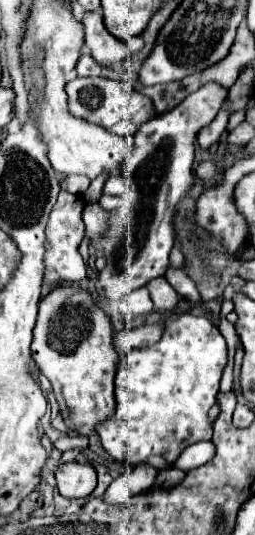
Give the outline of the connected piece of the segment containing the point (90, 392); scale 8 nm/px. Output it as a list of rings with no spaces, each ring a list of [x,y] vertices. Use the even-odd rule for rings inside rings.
[[[59,285],[41,299],[31,351],[39,371],[53,385],[53,393],[69,429],[87,437],[97,423],[115,411],[113,381],[119,365],[115,329],[109,315],[97,305],[87,289]]]

